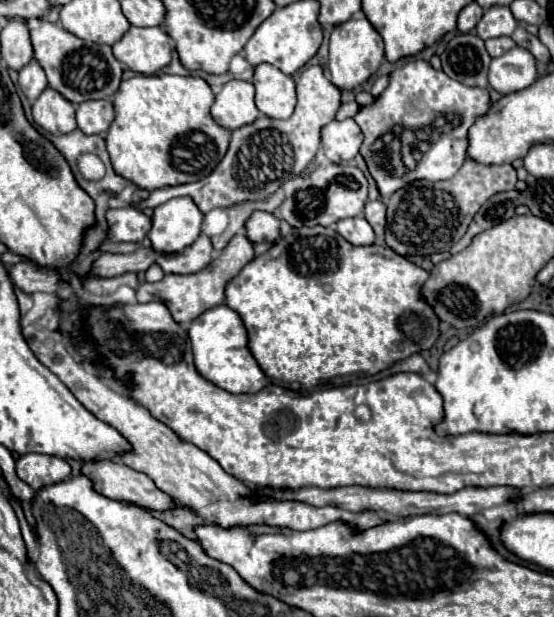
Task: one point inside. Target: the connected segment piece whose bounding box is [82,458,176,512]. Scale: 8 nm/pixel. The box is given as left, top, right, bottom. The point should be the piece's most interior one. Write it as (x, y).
(116, 480)

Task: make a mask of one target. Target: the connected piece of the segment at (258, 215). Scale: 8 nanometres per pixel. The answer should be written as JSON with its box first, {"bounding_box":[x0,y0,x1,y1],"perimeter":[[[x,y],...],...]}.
{"bounding_box":[246,212,280,242],"perimeter":[[[252,212],[246,220],[246,236],[250,242],[274,242],[280,236],[280,222],[268,212]]]}

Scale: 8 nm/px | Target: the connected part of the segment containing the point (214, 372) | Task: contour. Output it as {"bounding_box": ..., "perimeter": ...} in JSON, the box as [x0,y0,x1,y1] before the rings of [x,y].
{"bounding_box":[188,304,268,394],"perimeter":[[[226,304],[210,308],[202,316],[198,316],[192,322],[188,336],[192,342],[196,370],[222,390],[232,394],[254,394],[268,384],[266,374],[260,370],[258,362],[248,350],[248,336],[240,316],[236,316],[236,312],[232,312],[232,308],[228,308]]]}

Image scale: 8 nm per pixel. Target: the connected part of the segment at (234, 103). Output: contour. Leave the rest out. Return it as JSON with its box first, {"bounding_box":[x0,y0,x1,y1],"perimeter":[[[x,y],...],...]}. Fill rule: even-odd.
{"bounding_box":[212,80,258,130],"perimeter":[[[230,80],[228,84],[224,84],[212,104],[212,118],[216,120],[216,124],[228,130],[252,124],[258,118],[252,82]]]}

